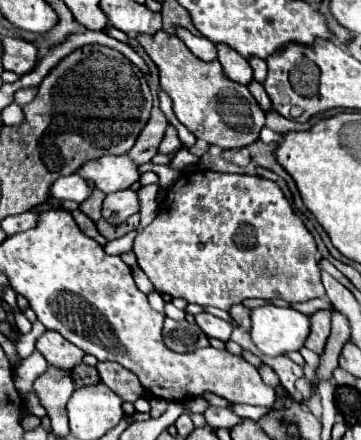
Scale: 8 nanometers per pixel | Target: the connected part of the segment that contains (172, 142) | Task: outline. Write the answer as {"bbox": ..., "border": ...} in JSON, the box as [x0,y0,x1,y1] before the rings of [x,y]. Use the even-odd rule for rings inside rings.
{"bbox":[158,127,182,155],"border":[[[168,127],[168,131],[166,131],[164,139],[162,139],[160,147],[158,147],[158,153],[170,155],[170,153],[176,153],[180,147],[182,147],[182,143],[180,143],[180,139],[178,139],[178,135],[176,135],[174,127]]]}

